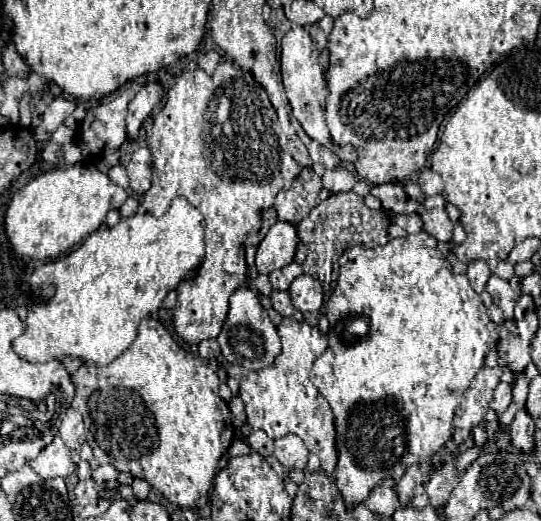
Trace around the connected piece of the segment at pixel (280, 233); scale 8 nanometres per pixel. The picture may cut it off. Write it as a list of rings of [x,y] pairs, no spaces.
[[[276,221],[262,237],[256,251],[258,273],[270,273],[294,261],[296,253],[296,227],[286,221]]]

